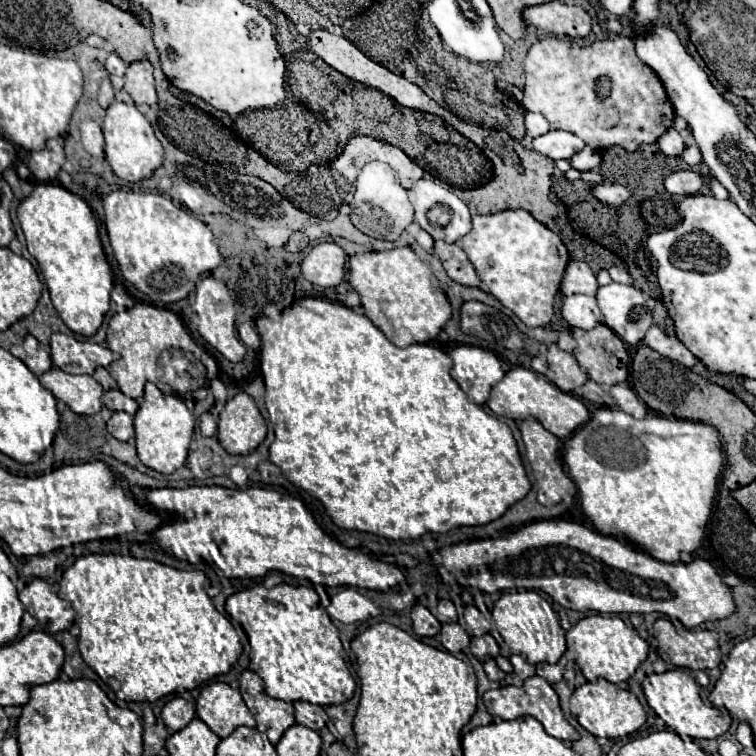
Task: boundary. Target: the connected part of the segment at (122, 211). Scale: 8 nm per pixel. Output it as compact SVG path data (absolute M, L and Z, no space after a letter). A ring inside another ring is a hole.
M115 190L103 198L103 208L121 274L141 294L147 294L151 302L169 304L187 298L195 288L195 280L223 262L213 232L199 218L177 208L171 198L159 192Z

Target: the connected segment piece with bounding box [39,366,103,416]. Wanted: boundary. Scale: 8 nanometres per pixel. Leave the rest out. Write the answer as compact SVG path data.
M51 368L41 378L41 384L63 400L75 414L97 414L103 408L103 388L93 376L73 376L59 368Z

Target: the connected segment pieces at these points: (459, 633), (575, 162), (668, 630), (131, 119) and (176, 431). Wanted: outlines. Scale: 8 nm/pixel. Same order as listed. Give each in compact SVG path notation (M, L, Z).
M443 624L439 640L445 646L445 650L455 654L455 652L461 652L463 648L467 648L471 638L469 638L469 634L459 624Z
M585 146L585 148L583 148L581 152L577 152L569 162L571 162L573 168L585 172L585 170L593 170L593 168L597 168L597 166L601 164L601 154L599 154L595 148Z
M659 618L655 624L657 653L673 666L689 670L711 670L721 664L718 634L711 630L689 630L669 618Z
M113 102L107 108L107 114L101 124L105 136L105 160L109 162L111 170L129 182L141 182L153 174L155 168L163 162L163 146L155 138L151 124L147 118L133 106L125 102Z
M145 384L145 396L139 404L139 410L135 414L135 436L137 436L137 454L139 460L161 474L171 474L177 468L181 468L187 460L189 444L193 438L193 426L195 418L187 410L181 398L163 394L155 384Z

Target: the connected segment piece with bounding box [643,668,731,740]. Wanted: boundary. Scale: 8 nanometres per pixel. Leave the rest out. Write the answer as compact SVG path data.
M667 670L663 674L651 674L643 680L643 692L647 698L647 704L655 710L655 714L669 726L673 728L679 736L689 736L689 738L719 738L723 736L729 726L731 726L731 716L729 712L721 708L713 708L705 704L699 696L699 684L693 678L693 674L685 670Z

